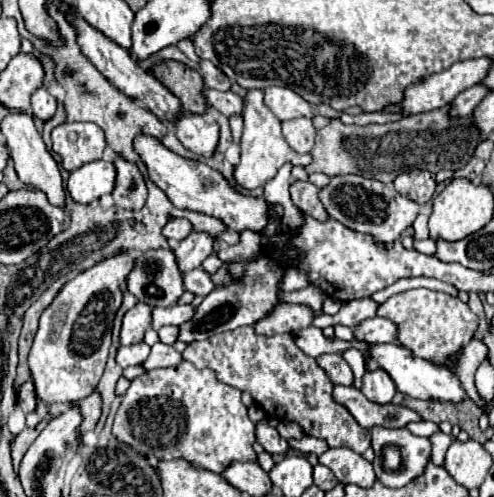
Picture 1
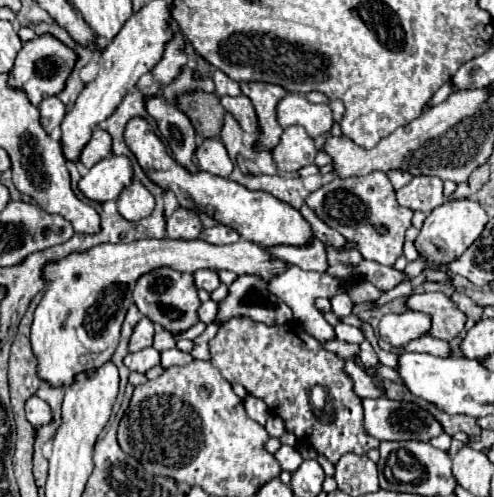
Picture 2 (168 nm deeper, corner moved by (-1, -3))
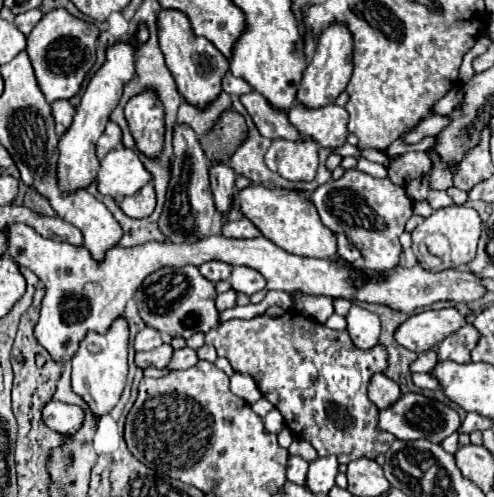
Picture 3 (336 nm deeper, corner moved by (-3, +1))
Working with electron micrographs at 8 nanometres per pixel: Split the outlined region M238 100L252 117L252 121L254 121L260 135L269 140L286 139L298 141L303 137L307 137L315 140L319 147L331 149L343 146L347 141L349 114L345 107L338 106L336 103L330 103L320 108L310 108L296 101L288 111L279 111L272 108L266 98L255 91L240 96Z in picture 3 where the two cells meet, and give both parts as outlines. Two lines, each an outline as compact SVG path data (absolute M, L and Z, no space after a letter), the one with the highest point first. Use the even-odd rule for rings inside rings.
M252 91L240 96L238 100L248 112L260 135L274 139L298 141L300 133L288 120L287 111L275 110L262 94Z
M296 101L287 115L301 137L312 138L319 147L336 149L347 141L349 114L345 107L336 103L310 108Z

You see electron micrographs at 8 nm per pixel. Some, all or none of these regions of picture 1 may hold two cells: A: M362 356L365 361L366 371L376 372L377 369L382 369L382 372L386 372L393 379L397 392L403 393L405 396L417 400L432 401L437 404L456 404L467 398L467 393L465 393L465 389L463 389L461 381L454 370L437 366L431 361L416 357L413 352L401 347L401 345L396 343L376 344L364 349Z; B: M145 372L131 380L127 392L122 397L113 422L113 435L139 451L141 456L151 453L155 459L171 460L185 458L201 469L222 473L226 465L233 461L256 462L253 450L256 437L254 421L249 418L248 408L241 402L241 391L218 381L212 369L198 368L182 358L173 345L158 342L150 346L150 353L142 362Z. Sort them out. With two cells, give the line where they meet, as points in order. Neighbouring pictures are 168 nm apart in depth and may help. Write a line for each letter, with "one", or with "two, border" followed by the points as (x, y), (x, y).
A: one
B: two, border (184, 360), (172, 366), (152, 368), (145, 372)

